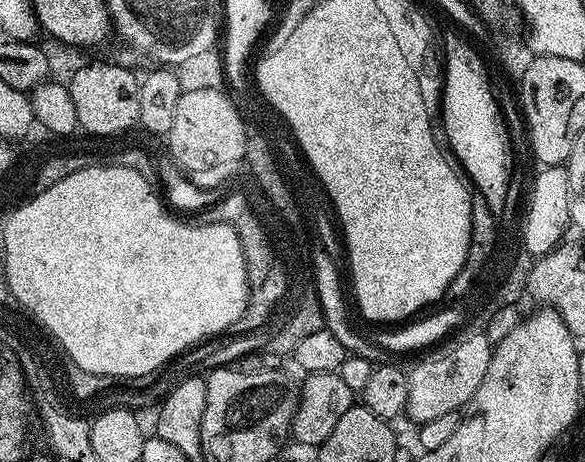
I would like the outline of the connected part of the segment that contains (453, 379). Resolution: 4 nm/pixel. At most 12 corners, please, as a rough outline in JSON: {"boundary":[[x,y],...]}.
{"boundary":[[485,330],[423,354],[406,377],[421,425],[461,412],[488,373]]}

